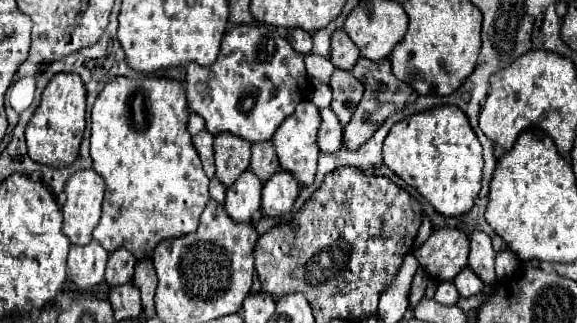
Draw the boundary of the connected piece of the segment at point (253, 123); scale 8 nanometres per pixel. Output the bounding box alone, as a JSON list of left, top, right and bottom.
[186,23,308,143]

